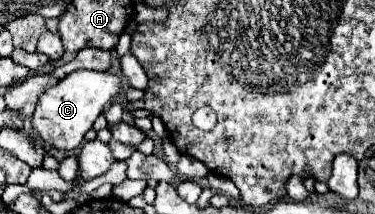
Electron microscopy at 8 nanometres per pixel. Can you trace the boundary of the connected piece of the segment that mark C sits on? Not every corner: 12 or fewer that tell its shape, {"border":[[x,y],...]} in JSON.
{"border":[[74,71],[40,95],[32,137],[72,151],[120,93]]}

